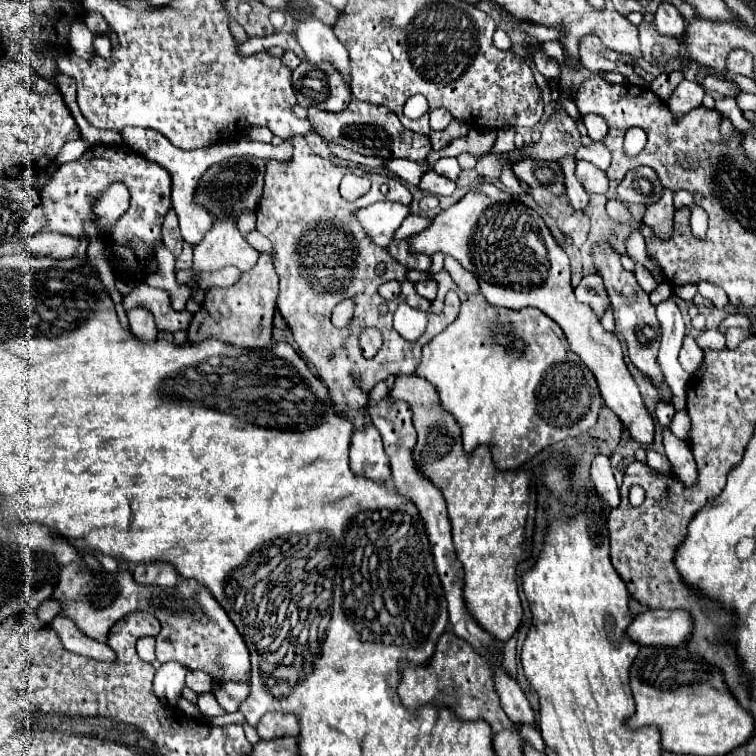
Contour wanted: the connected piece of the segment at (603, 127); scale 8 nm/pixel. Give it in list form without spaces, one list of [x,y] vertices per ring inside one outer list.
[[[589,113],[583,116],[583,122],[586,129],[588,129],[588,135],[594,141],[602,141],[604,135],[608,133],[608,123],[604,123],[604,118],[598,114]]]

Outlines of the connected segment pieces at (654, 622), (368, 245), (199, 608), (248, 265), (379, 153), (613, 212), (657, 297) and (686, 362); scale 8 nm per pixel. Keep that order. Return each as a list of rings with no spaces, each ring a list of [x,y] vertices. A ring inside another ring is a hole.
[[[646,611],[628,627],[626,635],[640,647],[676,647],[686,643],[692,633],[692,619],[686,611]]]
[[[300,135],[290,137],[290,141],[294,147],[294,157],[290,163],[278,159],[266,161],[266,187],[256,211],[256,231],[266,235],[276,251],[274,267],[280,277],[278,309],[284,321],[290,325],[300,353],[314,365],[316,377],[320,377],[324,387],[328,387],[332,409],[344,415],[348,409],[366,407],[366,397],[372,387],[378,381],[384,381],[388,375],[412,375],[420,361],[422,345],[426,345],[436,333],[440,333],[448,323],[454,321],[454,317],[458,315],[460,299],[458,295],[446,295],[444,311],[440,315],[428,317],[424,335],[416,343],[408,343],[406,339],[402,339],[392,327],[392,315],[398,303],[408,301],[410,307],[428,311],[430,301],[414,291],[414,283],[406,281],[406,267],[396,263],[384,247],[368,241],[360,225],[354,223],[352,211],[384,199],[410,199],[410,191],[402,187],[398,179],[392,179],[388,175],[364,173],[356,167],[336,167],[330,161],[316,157]],[[346,173],[360,173],[372,181],[370,191],[352,203],[342,199],[338,193],[338,185]],[[382,183],[390,187],[388,195],[380,193]],[[376,263],[386,263],[384,273],[376,271]],[[388,281],[398,281],[402,285],[402,295],[394,301],[386,301],[378,295],[378,287]],[[346,297],[356,299],[354,319],[346,329],[336,329],[330,321],[330,315],[332,309]],[[380,305],[388,307],[386,315],[380,315]],[[366,327],[376,327],[382,333],[384,341],[380,351],[372,359],[366,359],[358,345],[360,333]]]
[[[120,563],[118,575],[90,575],[78,571],[76,565],[68,565],[60,571],[52,599],[60,603],[60,617],[70,619],[80,633],[100,643],[108,643],[108,631],[122,617],[136,611],[148,611],[162,625],[162,631],[156,637],[156,657],[160,663],[178,661],[188,669],[200,669],[212,677],[220,675],[230,681],[248,681],[250,659],[244,639],[214,597],[194,581],[184,581],[176,589],[146,587],[134,583],[126,563]]]
[[[220,217],[208,235],[194,245],[194,271],[218,271],[228,265],[236,265],[244,273],[252,269],[260,253],[248,245],[248,241],[236,229],[234,219]]]
[[[352,99],[350,105],[340,113],[320,111],[316,107],[308,109],[308,121],[312,123],[314,131],[326,141],[334,145],[342,145],[350,151],[362,155],[376,155],[376,157],[402,157],[416,163],[426,163],[428,155],[432,153],[430,139],[426,135],[418,135],[408,131],[400,119],[388,111],[386,107],[376,107],[372,103],[364,103],[360,99]]]
[[[610,199],[610,201],[606,203],[606,211],[608,211],[608,215],[610,215],[612,219],[616,219],[616,221],[622,221],[622,223],[628,223],[628,225],[636,225],[636,227],[640,225],[638,221],[632,219],[632,215],[630,215],[630,211],[628,211],[628,205],[622,203],[622,201]]]
[[[662,281],[652,293],[650,293],[650,301],[656,305],[656,303],[662,303],[662,301],[666,301],[668,297],[670,297],[670,293],[672,293],[672,285],[668,283],[668,281]]]
[[[686,335],[686,337],[684,337],[684,345],[682,345],[682,349],[680,349],[680,365],[692,375],[692,373],[700,367],[702,359],[704,359],[704,353],[702,353],[700,347],[696,345],[696,341]]]

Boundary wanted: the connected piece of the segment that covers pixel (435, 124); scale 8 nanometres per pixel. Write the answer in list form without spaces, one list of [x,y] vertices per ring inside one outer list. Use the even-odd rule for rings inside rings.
[[[444,109],[430,111],[430,127],[434,131],[444,131],[450,125],[450,121],[452,121],[452,115],[448,111],[444,111]]]

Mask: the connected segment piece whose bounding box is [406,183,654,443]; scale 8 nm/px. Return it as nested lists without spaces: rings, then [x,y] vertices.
[[[480,183],[456,205],[440,211],[430,227],[410,235],[406,241],[412,255],[424,253],[432,257],[434,253],[442,253],[454,257],[466,271],[472,271],[480,279],[480,285],[492,303],[508,305],[510,309],[528,305],[538,307],[554,319],[562,327],[570,349],[594,373],[604,403],[624,421],[634,441],[652,443],[654,423],[630,371],[624,365],[620,341],[614,333],[604,331],[588,305],[576,301],[570,287],[570,261],[564,249],[552,239],[540,215],[492,183]]]

